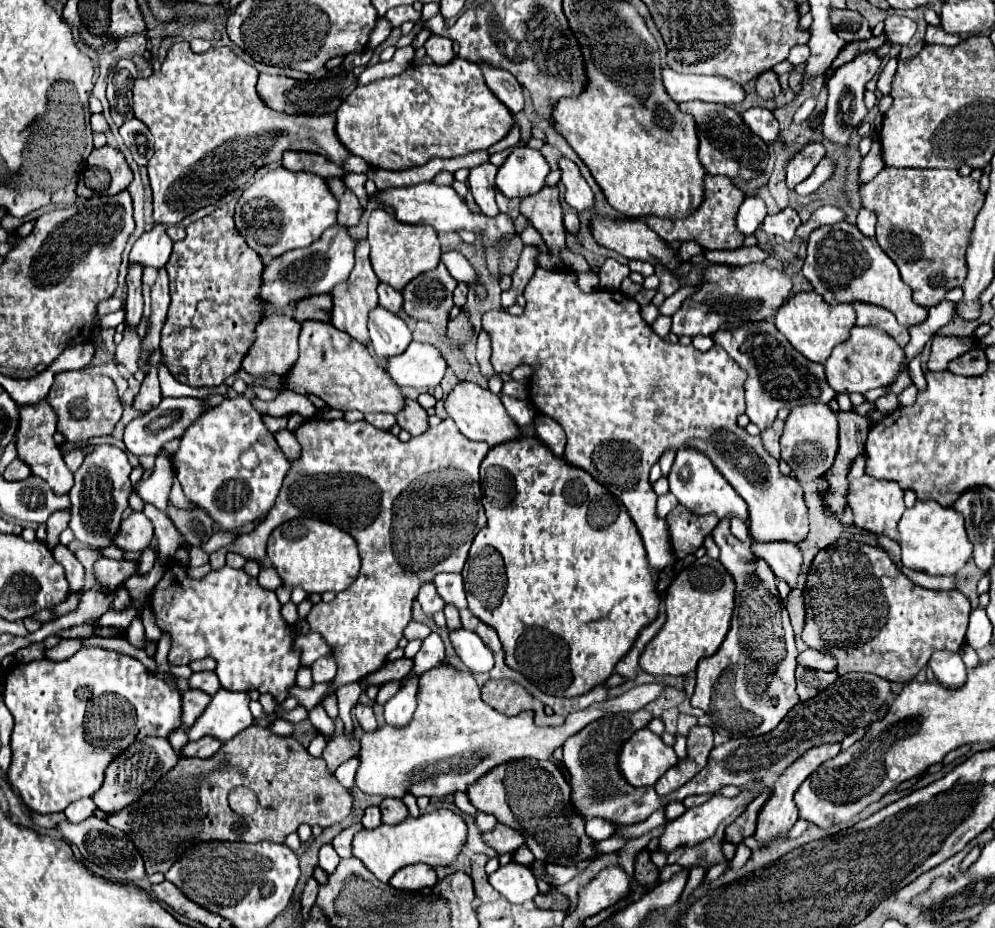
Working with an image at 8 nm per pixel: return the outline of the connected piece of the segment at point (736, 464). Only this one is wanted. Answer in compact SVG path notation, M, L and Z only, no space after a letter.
M537 269L523 291L523 297L517 297L517 305L521 307L527 301L519 317L503 311L489 311L483 315L483 331L489 333L493 347L493 369L497 373L511 373L519 365L531 367L529 399L533 407L555 419L567 433L565 461L591 473L595 481L603 483L605 489L623 501L641 533L651 571L661 571L675 561L667 521L657 515L657 495L649 483L651 467L669 449L679 451L691 447L711 459L749 505L753 539L799 543L807 535L809 519L799 481L779 471L777 459L765 451L761 437L751 437L761 433L755 424L750 422L747 431L737 425L737 417L745 413L743 381L747 375L731 357L727 357L725 349L715 345L711 351L701 353L693 345L671 345L655 335L645 323L635 299L619 289L595 289L585 293L579 289L577 275L571 271Z

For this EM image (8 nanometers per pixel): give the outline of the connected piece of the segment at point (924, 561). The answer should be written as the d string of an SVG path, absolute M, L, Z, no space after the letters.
M917 499L911 509L905 509L897 523L901 561L905 567L927 575L957 575L959 569L973 557L973 545L965 533L963 515L953 507L943 507L937 501Z

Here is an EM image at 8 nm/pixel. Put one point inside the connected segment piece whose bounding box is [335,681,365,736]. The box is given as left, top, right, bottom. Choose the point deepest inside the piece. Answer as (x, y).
(347, 696)

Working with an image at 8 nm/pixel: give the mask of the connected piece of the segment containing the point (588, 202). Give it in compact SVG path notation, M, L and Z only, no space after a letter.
M561 159L559 161L559 169L561 169L561 181L565 185L565 201L577 209L579 213L587 211L587 209L593 209L593 191L591 187L587 185L587 181L581 177L579 173L579 167L569 161L569 159Z

